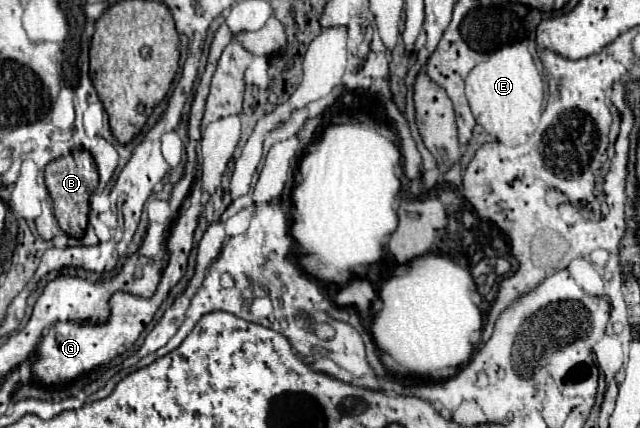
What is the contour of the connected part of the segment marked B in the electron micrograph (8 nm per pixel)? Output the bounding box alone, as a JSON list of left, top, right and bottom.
[44,151,99,237]

